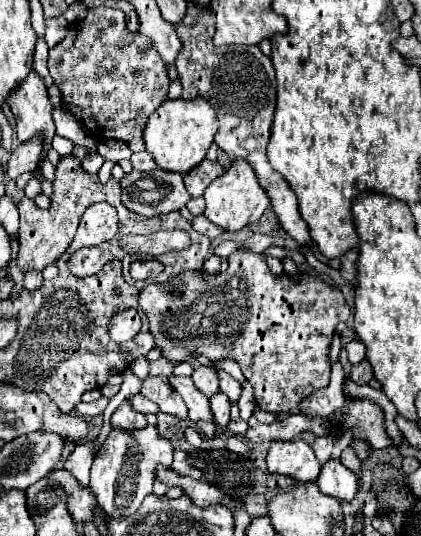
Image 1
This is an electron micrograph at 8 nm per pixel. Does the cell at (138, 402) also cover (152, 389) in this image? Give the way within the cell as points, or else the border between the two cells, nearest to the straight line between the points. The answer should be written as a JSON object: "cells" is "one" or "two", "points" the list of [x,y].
{"cells":"two","points":[[139,394],[142,395],[144,398],[149,399],[149,401],[154,401],[159,406],[160,412]]}

